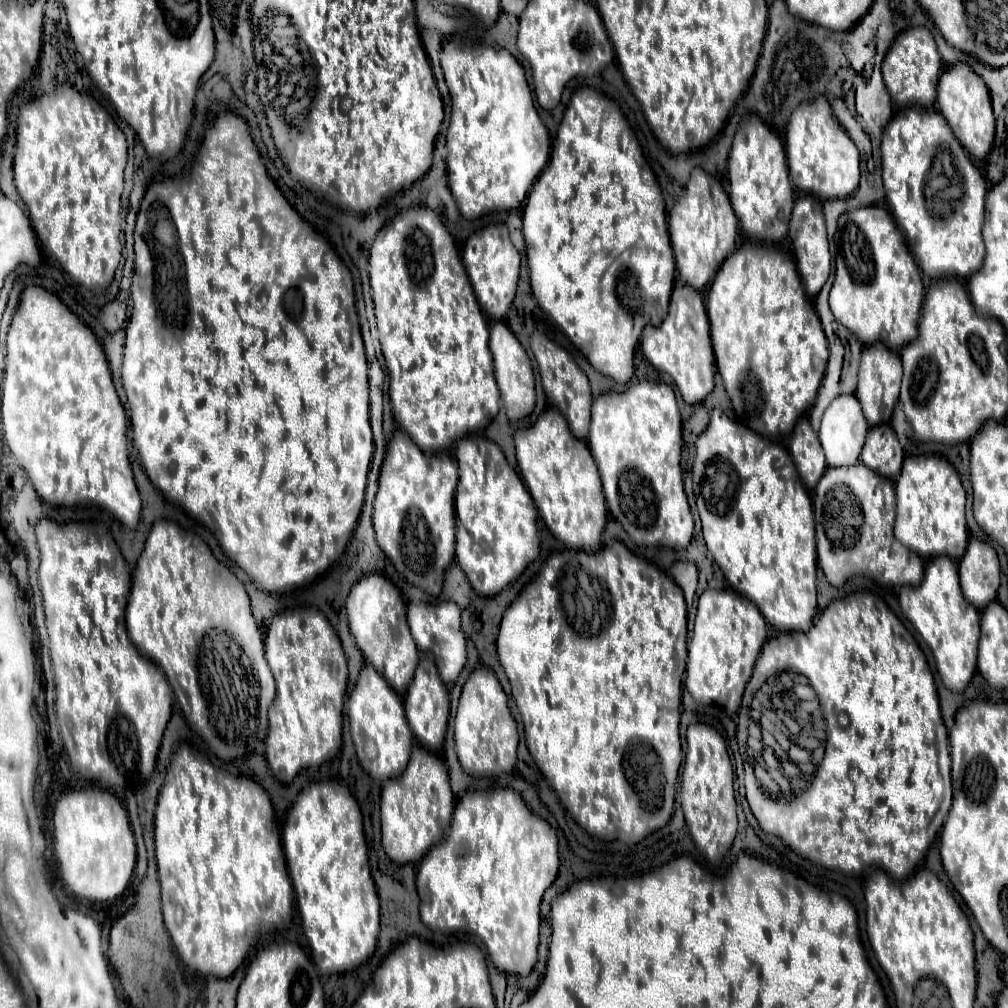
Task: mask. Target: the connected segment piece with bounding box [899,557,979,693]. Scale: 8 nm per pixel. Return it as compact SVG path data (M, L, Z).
M935 557L919 587L901 587L899 605L903 615L919 631L923 641L931 647L935 667L951 693L963 693L977 669L977 641L979 641L979 611L965 601L959 589L957 565L949 557Z

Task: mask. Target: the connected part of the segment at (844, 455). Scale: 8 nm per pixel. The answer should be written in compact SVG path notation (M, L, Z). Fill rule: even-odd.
M839 395L831 407L827 407L821 429L819 429L819 439L827 457L829 467L843 467L843 465L857 465L859 463L859 453L863 449L863 441L867 437L869 425L863 417L863 411L859 409L859 401L855 395Z

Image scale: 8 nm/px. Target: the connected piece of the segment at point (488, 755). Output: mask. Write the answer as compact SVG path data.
M479 665L475 673L463 685L459 707L457 707L457 717L455 717L455 751L461 761L461 767L465 773L473 777L499 777L501 773L511 773L517 763L517 743L519 743L517 725L509 713L507 697L501 689L501 683L487 667Z

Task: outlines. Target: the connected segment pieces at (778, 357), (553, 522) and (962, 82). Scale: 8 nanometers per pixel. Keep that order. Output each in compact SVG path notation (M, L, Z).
M743 243L739 249L735 249L735 253L731 257L727 257L727 261L721 265L719 273L715 275L715 279L713 279L711 287L709 287L709 293L707 293L707 315L709 315L709 323L711 323L711 339L713 339L713 349L715 349L717 371L723 377L727 395L729 395L731 405L733 405L735 413L739 415L739 419L749 429L755 429L755 433L759 433L761 437L773 437L777 433L791 435L797 419L807 409L811 409L811 405L815 403L815 397L817 397L817 391L819 391L819 385L821 385L821 379L823 379L823 373L825 373L825 367L827 367L827 357L829 357L827 339L825 339L825 333L821 329L821 321L819 321L811 301L807 299L807 295L805 295L805 291L801 287L801 281L799 281L799 275L797 275L797 269L795 269L793 261L787 255L783 255L779 249L771 247L771 245Z
M549 407L533 427L515 433L515 451L521 477L535 501L539 517L557 541L575 551L595 553L607 523L607 503L597 465L583 441L577 441L565 417Z
M957 63L943 71L939 85L937 85L937 111L945 117L947 125L967 149L967 153L975 159L985 159L991 151L993 137L995 137L995 117L991 107L991 97L987 93L987 87L979 75L975 75L967 65Z

